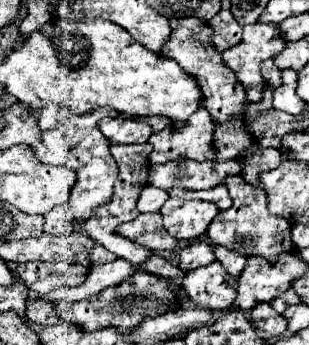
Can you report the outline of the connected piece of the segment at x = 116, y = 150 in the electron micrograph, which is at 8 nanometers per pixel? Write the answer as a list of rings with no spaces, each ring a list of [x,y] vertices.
[[[112,143],[110,145],[110,153],[114,157],[114,161],[118,163],[118,179],[116,179],[116,185],[114,185],[114,193],[112,193],[112,201],[108,201],[108,205],[102,205],[102,209],[96,209],[94,217],[88,217],[86,221],[72,221],[74,225],[74,231],[78,233],[84,233],[88,237],[92,237],[94,241],[98,241],[100,245],[104,245],[106,249],[110,249],[112,253],[116,253],[118,257],[130,261],[130,263],[142,263],[146,261],[152,251],[140,247],[140,245],[134,245],[132,241],[120,237],[114,227],[124,223],[124,221],[132,221],[140,211],[136,209],[136,199],[140,195],[140,191],[144,189],[144,185],[148,183],[148,155],[152,151],[152,145],[150,143],[142,143],[142,145],[120,145],[120,143]]]

